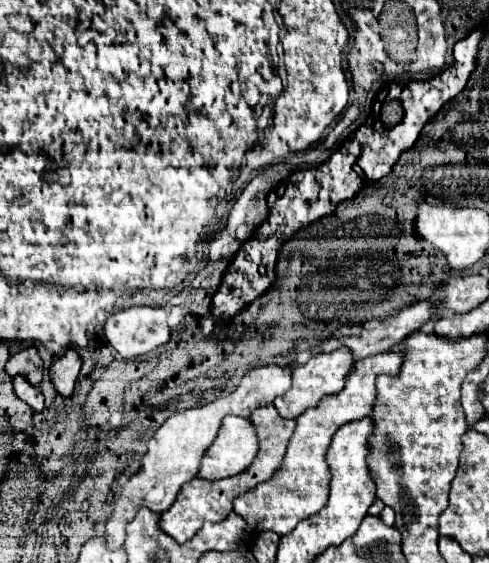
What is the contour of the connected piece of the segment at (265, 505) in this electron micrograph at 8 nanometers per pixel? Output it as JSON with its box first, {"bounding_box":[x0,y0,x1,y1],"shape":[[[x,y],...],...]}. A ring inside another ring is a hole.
{"bounding_box":[234,348,404,536],"shape":[[[394,348],[390,352],[358,360],[354,372],[348,374],[346,386],[340,392],[324,396],[324,400],[320,400],[316,408],[310,408],[308,412],[298,416],[296,430],[288,442],[288,452],[274,478],[258,484],[256,488],[240,494],[234,500],[234,512],[240,514],[254,532],[270,530],[280,536],[290,534],[300,520],[324,508],[330,492],[330,470],[326,464],[326,452],[334,432],[346,422],[372,414],[376,400],[376,378],[398,376],[402,362],[404,362],[402,348]]]}

